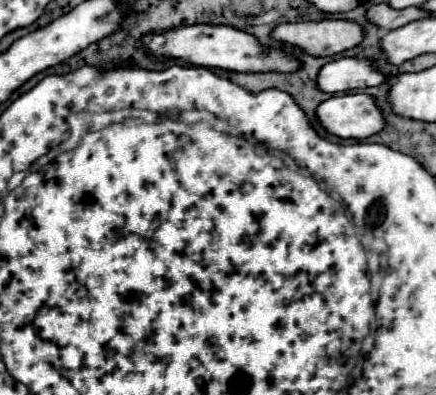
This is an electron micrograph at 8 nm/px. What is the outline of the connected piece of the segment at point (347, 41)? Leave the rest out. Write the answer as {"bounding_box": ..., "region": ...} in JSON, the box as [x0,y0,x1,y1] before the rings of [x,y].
{"bounding_box":[270,20,362,56],"region":[[[346,20],[278,24],[270,36],[282,46],[296,46],[308,56],[336,56],[362,40],[362,28]]]}

